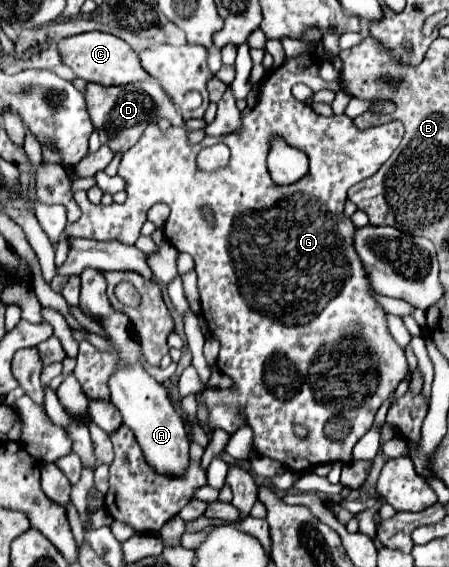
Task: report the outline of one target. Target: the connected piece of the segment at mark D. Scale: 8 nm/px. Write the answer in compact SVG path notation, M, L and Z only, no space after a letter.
M147 80L139 84L125 84L125 86L99 86L99 84L85 86L85 102L87 102L87 112L91 116L93 128L97 130L101 144L107 144L113 152L127 152L139 140L145 126L157 118L155 102L159 98L161 98L161 118L169 118L173 126L181 126L183 118L179 116L177 106L155 82Z

